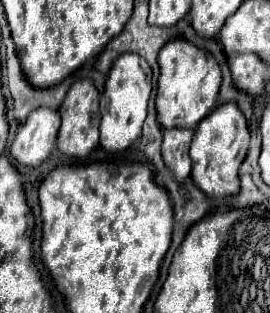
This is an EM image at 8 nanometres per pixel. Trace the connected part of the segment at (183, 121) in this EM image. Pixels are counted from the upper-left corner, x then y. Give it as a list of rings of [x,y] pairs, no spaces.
[[[174,38],[166,42],[158,54],[160,78],[156,90],[156,112],[162,128],[194,128],[202,116],[206,116],[214,106],[220,92],[220,68],[216,58],[194,46],[184,38]]]

